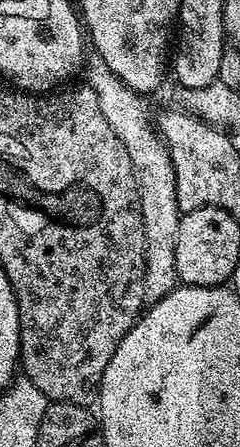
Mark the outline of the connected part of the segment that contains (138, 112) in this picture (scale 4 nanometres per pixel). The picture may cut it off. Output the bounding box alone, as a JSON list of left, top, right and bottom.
[85,52,181,303]

